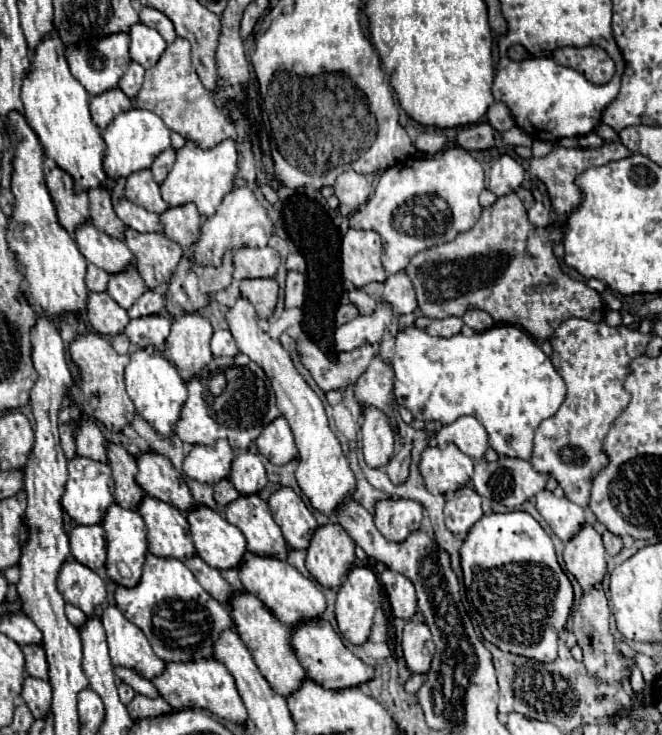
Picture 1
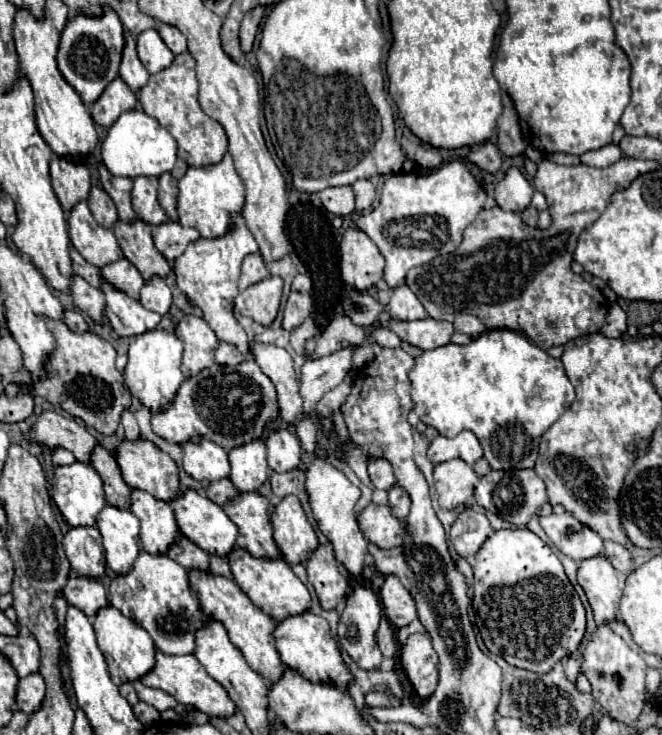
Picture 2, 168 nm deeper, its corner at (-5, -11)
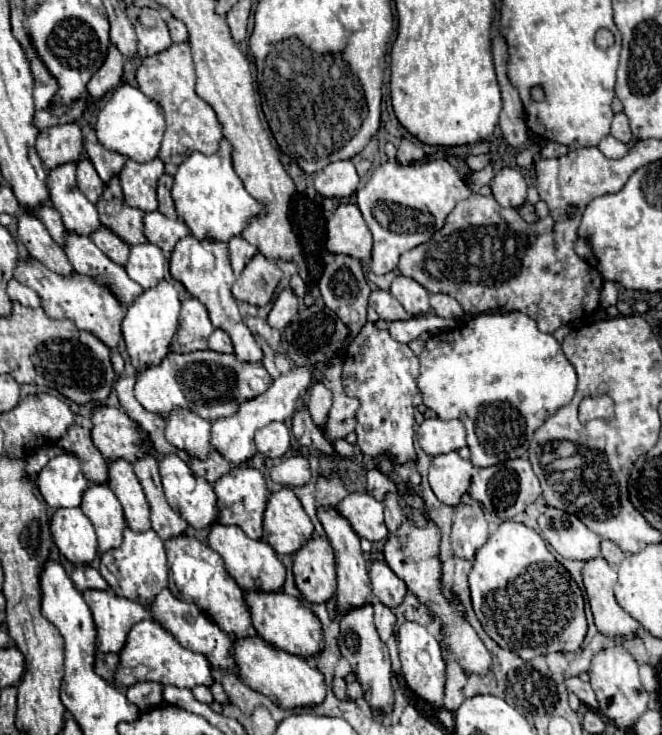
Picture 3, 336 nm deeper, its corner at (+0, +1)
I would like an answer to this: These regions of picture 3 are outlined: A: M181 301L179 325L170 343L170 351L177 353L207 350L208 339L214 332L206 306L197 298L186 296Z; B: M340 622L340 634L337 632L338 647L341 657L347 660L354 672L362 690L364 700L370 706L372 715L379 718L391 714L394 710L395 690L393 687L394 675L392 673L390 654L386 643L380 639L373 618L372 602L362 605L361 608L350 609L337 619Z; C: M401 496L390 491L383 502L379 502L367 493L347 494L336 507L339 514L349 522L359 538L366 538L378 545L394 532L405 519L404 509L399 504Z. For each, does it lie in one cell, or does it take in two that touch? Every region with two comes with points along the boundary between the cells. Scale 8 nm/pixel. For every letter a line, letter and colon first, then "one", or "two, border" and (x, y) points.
A: one
B: one
C: two, border (383, 502), (383, 522), (389, 531)

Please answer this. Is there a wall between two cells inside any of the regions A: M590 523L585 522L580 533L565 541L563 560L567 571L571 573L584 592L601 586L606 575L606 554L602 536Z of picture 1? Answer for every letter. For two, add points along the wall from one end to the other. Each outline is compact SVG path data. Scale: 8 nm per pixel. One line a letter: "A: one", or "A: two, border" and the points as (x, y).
A: one

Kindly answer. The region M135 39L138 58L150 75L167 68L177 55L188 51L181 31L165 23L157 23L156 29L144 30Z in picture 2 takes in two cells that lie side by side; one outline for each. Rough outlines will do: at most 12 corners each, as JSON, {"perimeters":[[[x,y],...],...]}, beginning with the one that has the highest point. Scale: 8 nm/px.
{"perimeters":[[[157,23],[157,33],[177,57],[188,51],[181,31],[165,23]],[[157,33],[135,39],[138,58],[150,75],[176,58]]]}

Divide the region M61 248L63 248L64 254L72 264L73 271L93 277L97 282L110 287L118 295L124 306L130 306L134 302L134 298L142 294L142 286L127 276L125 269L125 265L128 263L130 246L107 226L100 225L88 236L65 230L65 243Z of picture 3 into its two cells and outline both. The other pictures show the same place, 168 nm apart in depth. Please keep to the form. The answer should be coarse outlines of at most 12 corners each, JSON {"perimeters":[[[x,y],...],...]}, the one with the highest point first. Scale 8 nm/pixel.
{"perimeters":[[[107,226],[89,234],[115,264],[125,267],[130,246]],[[65,230],[73,271],[110,287],[124,306],[142,294],[89,235]]]}

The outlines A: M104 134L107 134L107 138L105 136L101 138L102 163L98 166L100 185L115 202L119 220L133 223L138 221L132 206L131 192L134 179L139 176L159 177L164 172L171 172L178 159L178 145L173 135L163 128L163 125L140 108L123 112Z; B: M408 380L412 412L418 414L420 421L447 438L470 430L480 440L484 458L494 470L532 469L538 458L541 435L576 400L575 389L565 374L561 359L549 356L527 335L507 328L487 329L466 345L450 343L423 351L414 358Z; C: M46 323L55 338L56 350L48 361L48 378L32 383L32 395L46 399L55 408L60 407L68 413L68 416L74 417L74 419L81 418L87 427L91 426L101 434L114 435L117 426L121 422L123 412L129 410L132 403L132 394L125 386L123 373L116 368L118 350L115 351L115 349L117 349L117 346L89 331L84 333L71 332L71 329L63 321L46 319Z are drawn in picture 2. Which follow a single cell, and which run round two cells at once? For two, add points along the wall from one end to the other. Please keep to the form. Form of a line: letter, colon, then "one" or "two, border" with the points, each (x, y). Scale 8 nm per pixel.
A: two, border (101, 164), (113, 175), (133, 179)
B: one
C: one

